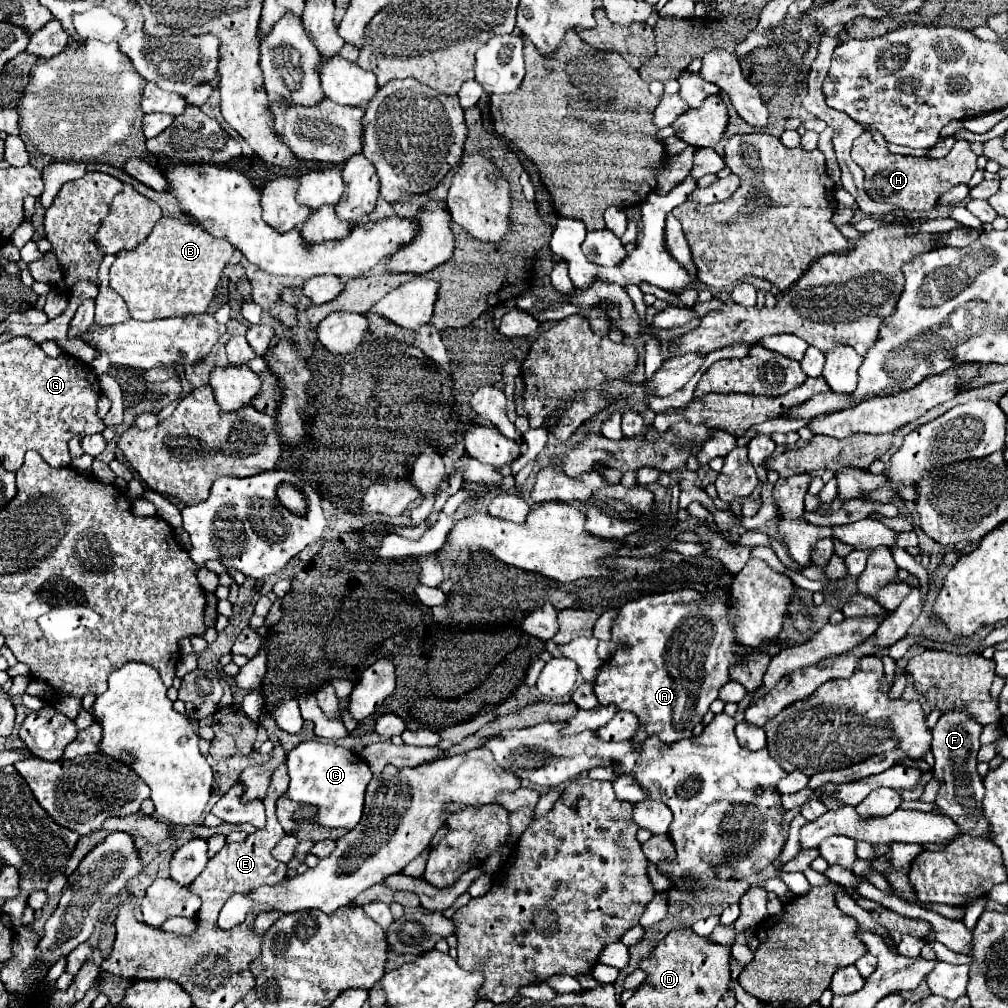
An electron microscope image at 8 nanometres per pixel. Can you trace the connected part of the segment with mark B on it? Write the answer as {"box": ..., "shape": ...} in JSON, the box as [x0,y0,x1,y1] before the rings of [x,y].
{"box":[109,218,231,320],"shape":[[[161,218],[137,248],[115,254],[109,286],[121,294],[131,316],[139,320],[203,314],[213,300],[221,270],[231,254],[231,242],[227,238],[213,238],[201,224]]]}

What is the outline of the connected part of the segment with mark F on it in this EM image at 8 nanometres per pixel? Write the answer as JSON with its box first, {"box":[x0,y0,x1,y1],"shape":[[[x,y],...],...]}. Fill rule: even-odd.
{"box":[933,712,987,836],"shape":[[[947,712],[939,718],[933,728],[933,756],[935,756],[935,776],[943,780],[943,786],[937,796],[937,806],[941,806],[945,816],[951,816],[959,826],[971,836],[987,836],[987,820],[983,820],[983,780],[977,774],[977,752],[979,752],[979,734],[983,726],[975,722],[967,712]]]}

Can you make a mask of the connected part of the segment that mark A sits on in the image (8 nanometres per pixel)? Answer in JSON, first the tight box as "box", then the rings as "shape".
{"box":[595,590,735,744],"shape":[[[675,590],[669,594],[649,594],[619,608],[619,616],[613,622],[613,640],[627,644],[611,660],[607,660],[595,680],[595,694],[599,704],[615,704],[619,710],[629,710],[639,716],[643,728],[633,736],[635,744],[641,744],[647,736],[659,734],[663,742],[677,742],[693,734],[693,726],[703,720],[713,700],[717,700],[719,688],[729,680],[729,666],[735,664],[731,632],[733,620],[725,618],[727,604],[709,600],[695,590]]]}

